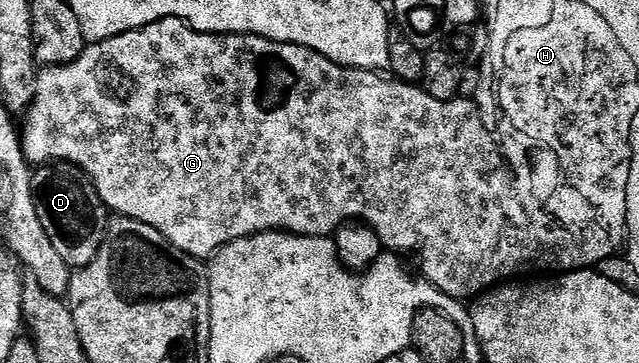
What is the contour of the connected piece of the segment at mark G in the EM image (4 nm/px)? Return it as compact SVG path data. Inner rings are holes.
M164 18L116 38L90 44L82 51L80 58L76 58L76 62L41 69L34 87L34 100L24 113L26 125L23 123L20 131L22 149L31 166L49 166L61 162L81 168L83 174L94 183L94 189L111 213L152 226L152 230L160 233L173 248L187 252L190 256L213 257L224 245L245 236L254 236L257 232L277 230L295 236L330 236L343 225L361 222L377 234L383 249L394 254L411 252L422 267L421 275L431 286L439 288L453 300L463 302L503 282L513 281L515 277L580 272L605 265L606 244L609 240L611 254L614 255L614 248L620 248L614 241L622 226L618 208L609 207L606 216L594 216L594 208L578 204L578 200L574 200L574 192L570 192L570 188L558 180L558 168L554 168L554 156L550 156L550 152L546 152L546 156L537 150L532 150L531 156L522 156L522 152L518 152L518 156L514 156L514 164L506 164L502 148L494 148L494 144L490 144L490 136L486 136L482 117L475 101L473 104L465 98L432 98L432 94L428 94L419 85L404 84L386 74L345 68L304 46L281 44L259 36L195 32L183 20ZM258 86L272 90L272 96L276 96L276 92L278 96L280 92L290 96L290 116L274 122L274 102L266 100L268 92L262 100L264 92L258 92Z

